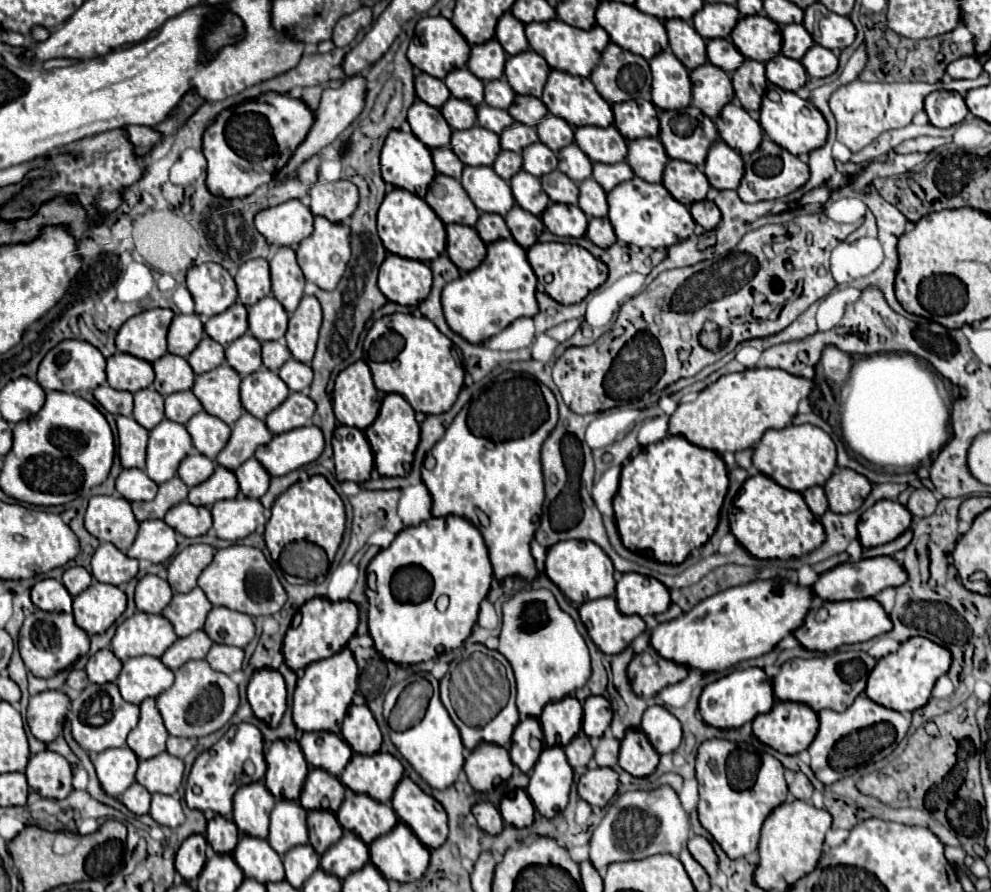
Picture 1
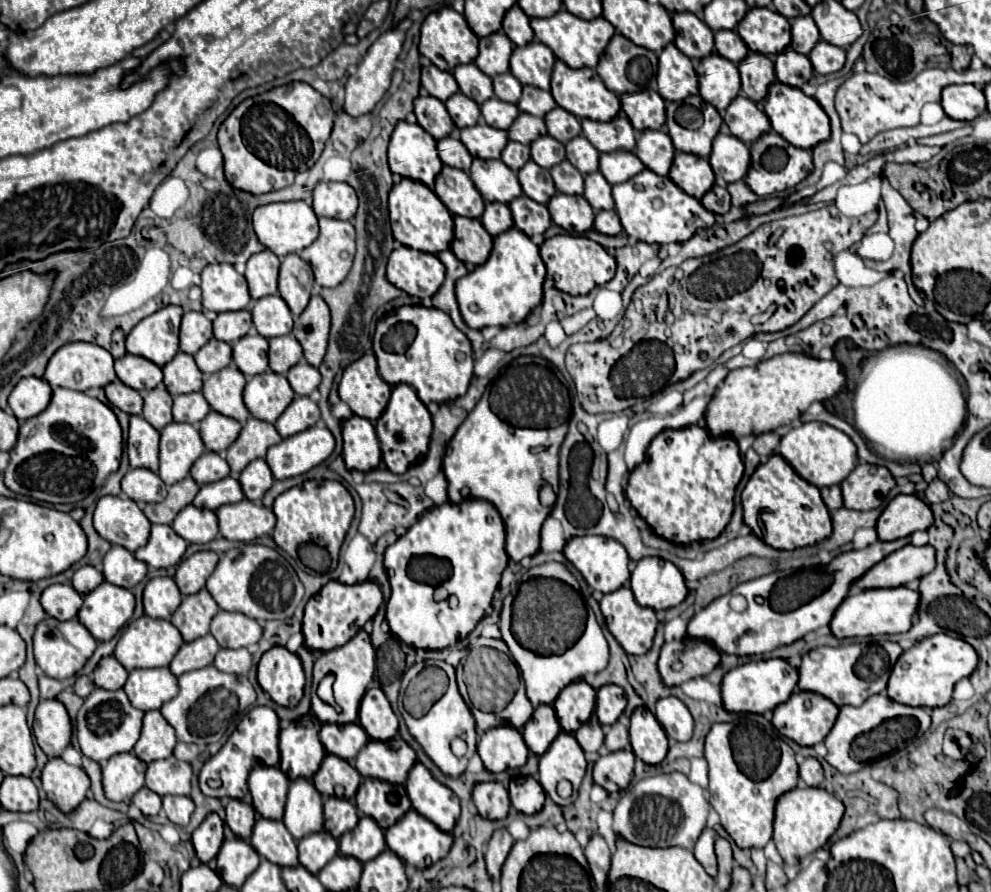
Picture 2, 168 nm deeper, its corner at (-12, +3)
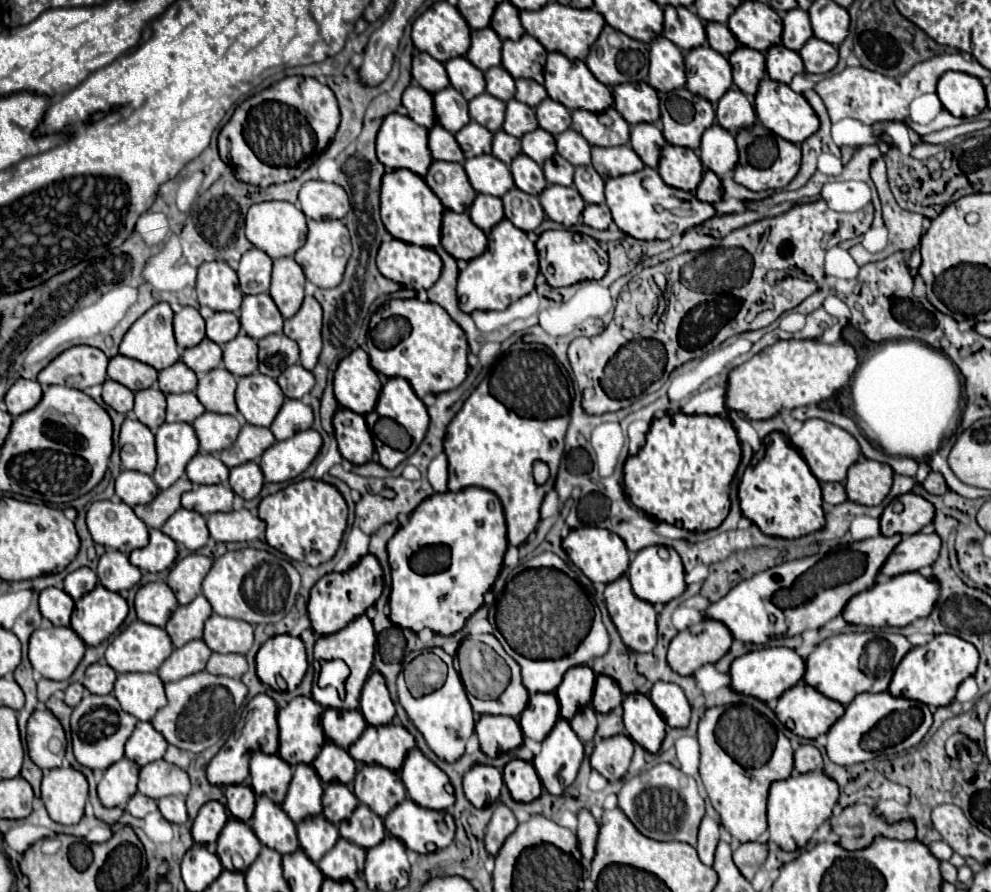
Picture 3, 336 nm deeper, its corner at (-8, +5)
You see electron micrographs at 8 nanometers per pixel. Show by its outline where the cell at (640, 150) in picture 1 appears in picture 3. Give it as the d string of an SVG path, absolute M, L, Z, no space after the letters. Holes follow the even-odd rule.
M636 124L630 132L630 144L646 166L656 168L660 150L666 144L666 140L656 124Z

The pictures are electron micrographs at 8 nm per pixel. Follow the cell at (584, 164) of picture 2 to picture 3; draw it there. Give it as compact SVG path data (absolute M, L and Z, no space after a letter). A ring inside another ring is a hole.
M568 128L560 136L556 136L556 148L562 158L566 158L572 166L590 164L590 144L576 130Z

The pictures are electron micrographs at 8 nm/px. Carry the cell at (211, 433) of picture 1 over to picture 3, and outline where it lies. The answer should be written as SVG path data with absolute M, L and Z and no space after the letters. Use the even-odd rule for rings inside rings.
M204 412L194 420L192 426L204 452L222 452L236 440L242 428L234 416L224 416L216 412Z

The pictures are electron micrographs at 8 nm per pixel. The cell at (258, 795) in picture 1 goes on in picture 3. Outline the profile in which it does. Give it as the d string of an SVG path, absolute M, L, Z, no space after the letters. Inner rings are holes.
M254 752L250 760L250 776L256 794L266 794L280 804L292 780L292 768L290 764L284 764L278 754L268 756L266 752Z

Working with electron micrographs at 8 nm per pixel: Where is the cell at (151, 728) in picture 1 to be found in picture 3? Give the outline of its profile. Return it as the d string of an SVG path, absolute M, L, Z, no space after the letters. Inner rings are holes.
M138 722L126 744L126 758L134 760L138 766L146 766L154 760L160 760L166 748L168 742L152 728L150 722Z

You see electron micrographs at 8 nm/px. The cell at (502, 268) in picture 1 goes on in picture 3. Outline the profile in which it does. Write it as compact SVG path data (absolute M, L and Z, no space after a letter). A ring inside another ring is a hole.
M500 220L488 234L486 250L472 258L458 276L460 308L468 314L474 310L504 310L534 290L534 280L539 273L539 256L534 242L530 242L510 220Z

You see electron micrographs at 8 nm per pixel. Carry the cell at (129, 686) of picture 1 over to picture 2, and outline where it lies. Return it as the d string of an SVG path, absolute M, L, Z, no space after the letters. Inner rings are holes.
M136 668L130 672L124 692L128 694L134 708L158 710L164 702L178 694L178 678L170 668Z

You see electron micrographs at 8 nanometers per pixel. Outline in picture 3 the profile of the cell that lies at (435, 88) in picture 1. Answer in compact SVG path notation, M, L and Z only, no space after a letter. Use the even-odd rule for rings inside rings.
M418 52L414 54L412 60L412 78L430 94L446 88L450 84L448 74L442 66L442 62L438 62L436 58L432 58L426 52Z

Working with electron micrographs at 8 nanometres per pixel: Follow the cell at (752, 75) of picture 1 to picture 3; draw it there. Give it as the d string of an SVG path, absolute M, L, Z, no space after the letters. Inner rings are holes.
M738 46L730 56L728 62L732 66L734 84L744 94L754 94L758 90L760 80L766 76L766 60L764 54L752 50L748 46Z

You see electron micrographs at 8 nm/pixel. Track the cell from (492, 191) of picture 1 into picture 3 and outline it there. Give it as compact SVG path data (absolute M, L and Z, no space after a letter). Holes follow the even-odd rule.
M480 154L480 156L468 158L464 162L464 170L468 174L470 184L480 194L504 196L510 188L514 188L508 166L498 158L494 158L492 154Z

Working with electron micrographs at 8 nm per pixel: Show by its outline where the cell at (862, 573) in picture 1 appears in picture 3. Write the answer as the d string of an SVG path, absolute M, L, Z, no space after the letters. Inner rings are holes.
M916 532L910 536L904 536L902 542L894 548L890 558L886 560L882 574L886 576L898 576L906 572L918 572L924 566L932 566L940 552L940 536L936 532L924 534Z

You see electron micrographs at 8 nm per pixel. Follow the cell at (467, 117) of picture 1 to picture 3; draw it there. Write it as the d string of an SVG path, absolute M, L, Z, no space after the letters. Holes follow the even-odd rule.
M446 86L434 94L434 114L438 124L452 134L470 122L468 102L452 86Z

